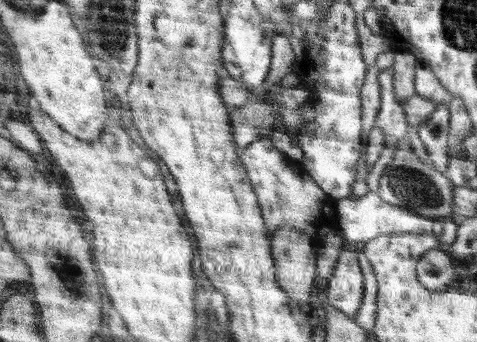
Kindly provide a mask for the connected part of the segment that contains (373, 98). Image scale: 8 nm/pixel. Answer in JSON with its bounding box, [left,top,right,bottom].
[361,65,381,145]

